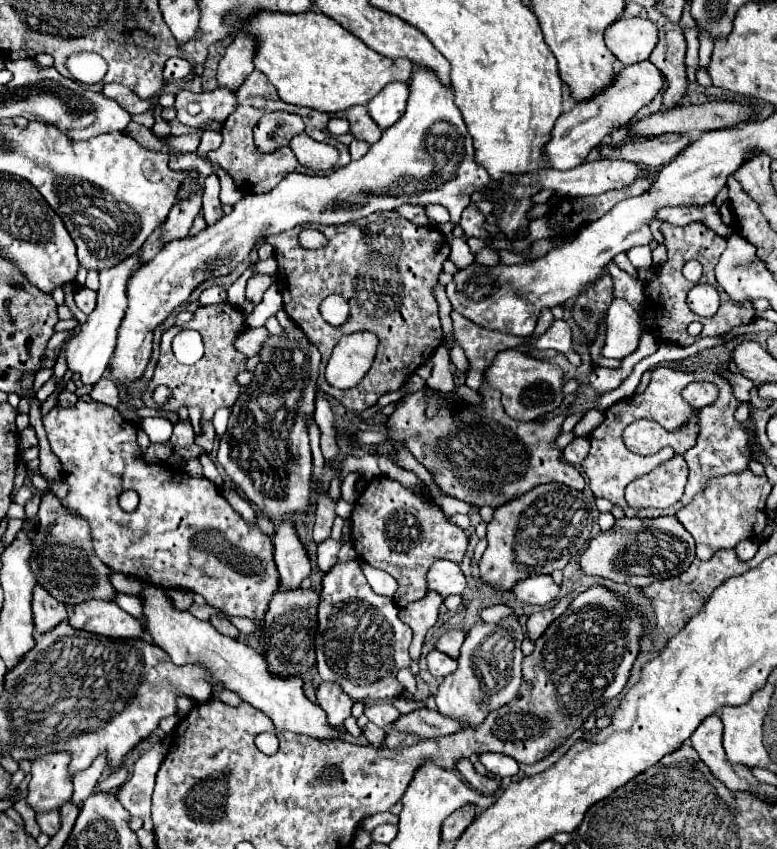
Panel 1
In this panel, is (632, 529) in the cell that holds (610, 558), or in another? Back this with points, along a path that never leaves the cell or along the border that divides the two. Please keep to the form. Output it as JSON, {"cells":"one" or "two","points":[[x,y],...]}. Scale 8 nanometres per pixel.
{"cells":"one","points":[[619,545]]}

